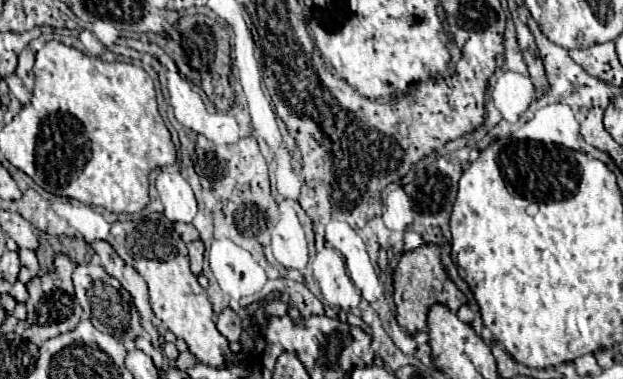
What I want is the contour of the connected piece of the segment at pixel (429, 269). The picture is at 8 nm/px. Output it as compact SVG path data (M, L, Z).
M421 245L415 251L403 253L395 271L393 271L393 287L395 287L395 305L397 305L397 323L405 327L409 333L425 331L427 325L427 309L435 303L447 305L453 313L465 303L465 295L455 287L455 283L447 277L437 245Z

